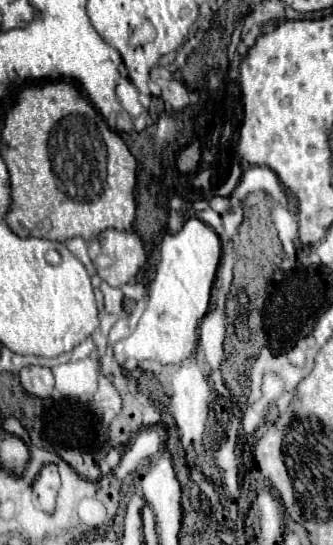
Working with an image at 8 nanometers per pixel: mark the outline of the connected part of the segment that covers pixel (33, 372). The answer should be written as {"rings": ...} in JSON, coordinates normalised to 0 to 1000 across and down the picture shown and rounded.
{"rings":[[[69,673],[57,699],[69,714],[105,728],[147,728],[159,717],[159,684],[141,673]]]}

